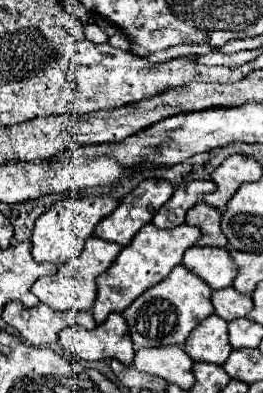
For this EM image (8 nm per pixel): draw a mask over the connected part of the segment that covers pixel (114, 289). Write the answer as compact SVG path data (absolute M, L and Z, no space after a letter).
M147 223L133 237L133 241L121 249L115 263L97 277L97 301L91 311L95 321L103 323L105 317L113 311L123 313L145 289L163 281L171 273L171 269L181 263L185 249L193 247L199 237L201 237L201 231L193 225L179 225L173 229L157 229L151 223Z

